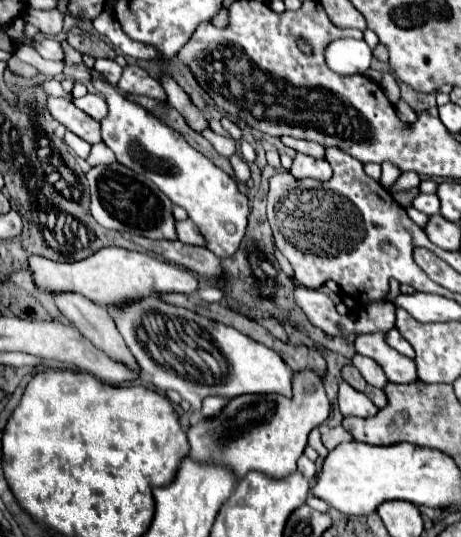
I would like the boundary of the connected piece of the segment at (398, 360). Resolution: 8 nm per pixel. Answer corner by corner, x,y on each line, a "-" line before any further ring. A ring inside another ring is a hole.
377,331
371,335
357,335
355,339
357,353
375,359
383,371
387,373
387,379
391,383
411,383
417,379
417,365
413,359
403,357
399,351
395,351
385,341
385,331

